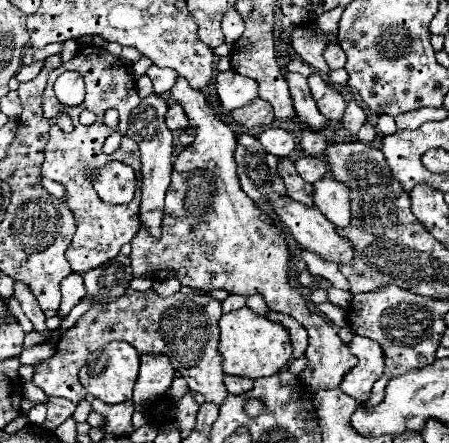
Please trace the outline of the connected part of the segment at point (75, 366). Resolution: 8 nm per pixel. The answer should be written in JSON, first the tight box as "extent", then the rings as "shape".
{"extent":[33,289,229,405],"shape":[[[153,289],[149,291],[127,291],[125,295],[121,295],[119,299],[103,305],[103,307],[91,307],[85,315],[81,315],[77,319],[77,323],[67,329],[55,343],[55,353],[41,361],[39,365],[35,365],[35,373],[33,373],[33,383],[37,387],[41,387],[47,397],[65,397],[69,401],[73,401],[75,405],[85,399],[85,391],[77,379],[79,369],[85,365],[85,359],[91,351],[111,343],[111,341],[127,341],[129,345],[133,345],[139,353],[161,353],[167,355],[173,363],[173,369],[177,371],[177,375],[183,375],[189,383],[191,391],[197,391],[205,397],[205,401],[221,405],[223,399],[229,395],[227,389],[223,387],[223,367],[221,367],[221,353],[217,349],[219,343],[219,319],[221,319],[223,311],[221,311],[221,301],[217,301],[211,295],[183,295],[183,293],[175,293],[171,297],[159,297]]]}

